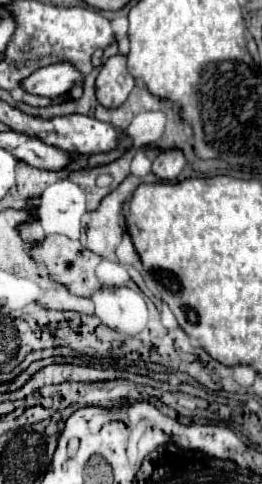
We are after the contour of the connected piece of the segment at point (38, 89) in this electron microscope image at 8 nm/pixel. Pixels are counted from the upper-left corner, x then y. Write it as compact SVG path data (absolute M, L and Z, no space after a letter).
M54 64L46 68L38 68L30 76L20 82L20 88L28 94L58 98L64 96L74 80L82 80L82 74L72 64Z

